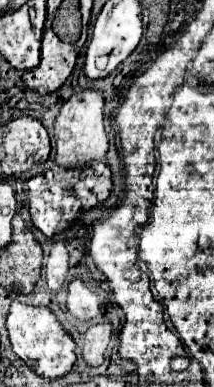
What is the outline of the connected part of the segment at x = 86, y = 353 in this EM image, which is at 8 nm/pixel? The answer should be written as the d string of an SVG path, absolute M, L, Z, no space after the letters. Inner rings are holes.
M103 321L103 323L95 323L87 329L85 333L85 341L83 341L83 357L87 361L87 365L101 365L103 363L103 355L105 349L109 345L111 339L111 323Z

